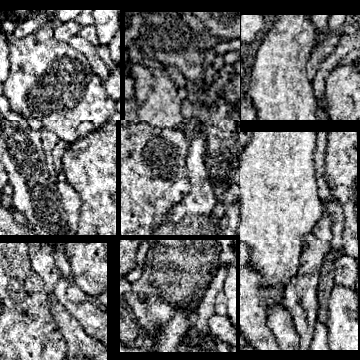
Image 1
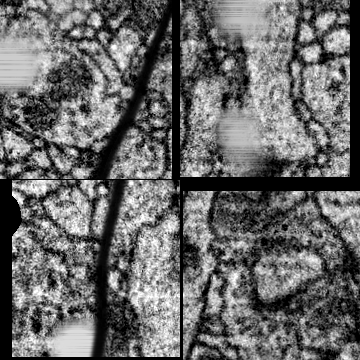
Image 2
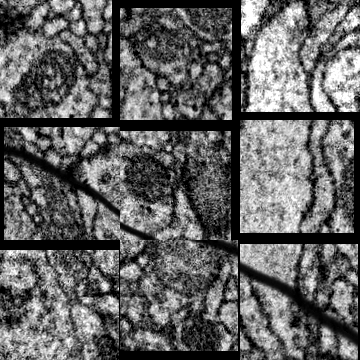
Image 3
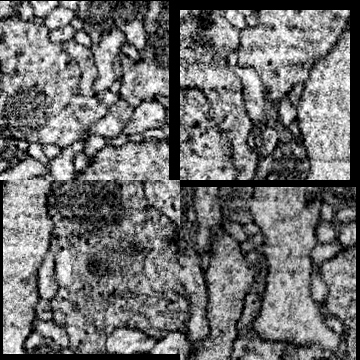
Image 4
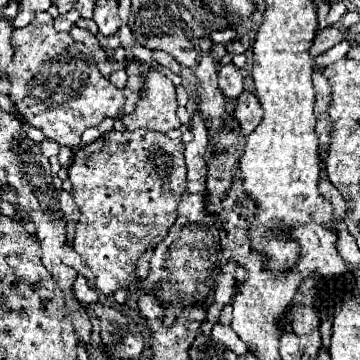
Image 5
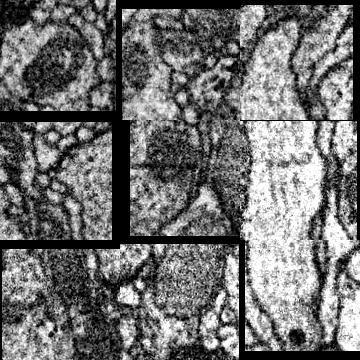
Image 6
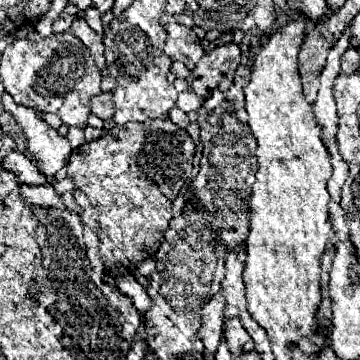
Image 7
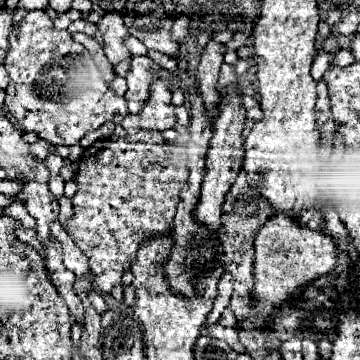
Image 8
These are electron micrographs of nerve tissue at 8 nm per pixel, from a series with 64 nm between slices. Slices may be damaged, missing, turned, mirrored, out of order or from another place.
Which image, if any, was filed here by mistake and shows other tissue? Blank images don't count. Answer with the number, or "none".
none

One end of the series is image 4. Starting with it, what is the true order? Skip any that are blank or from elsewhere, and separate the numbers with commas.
4, 2, 8, 5, 1, 3, 6, 7

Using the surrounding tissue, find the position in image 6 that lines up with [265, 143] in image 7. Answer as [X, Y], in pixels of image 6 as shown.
[262, 144]

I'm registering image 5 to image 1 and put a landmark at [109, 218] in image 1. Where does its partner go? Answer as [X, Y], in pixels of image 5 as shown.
[113, 224]

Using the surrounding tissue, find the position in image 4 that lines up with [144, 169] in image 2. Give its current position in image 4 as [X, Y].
[156, 175]

